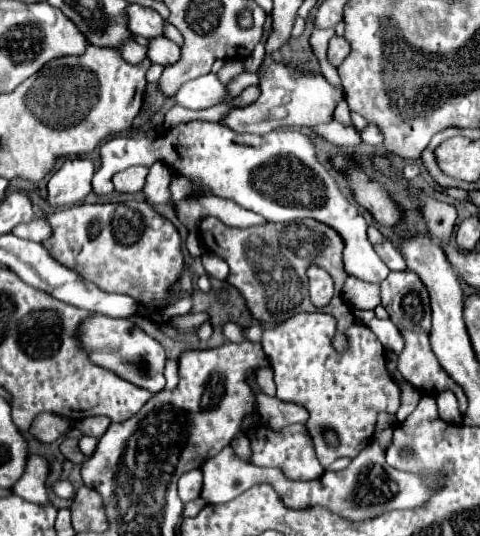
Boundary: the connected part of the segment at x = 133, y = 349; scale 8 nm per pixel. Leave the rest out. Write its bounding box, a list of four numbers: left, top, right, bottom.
[75,314,165,394]

